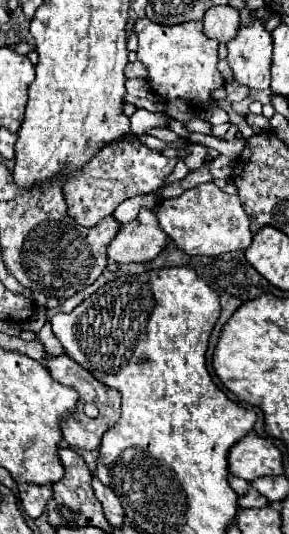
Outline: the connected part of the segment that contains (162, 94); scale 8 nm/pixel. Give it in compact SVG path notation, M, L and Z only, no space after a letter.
M149 18L135 20L135 36L139 40L137 60L147 68L147 84L163 102L177 98L203 106L211 102L211 92L223 88L223 76L217 70L217 46L219 42L209 40L203 34L203 22L185 22L177 26L155 24Z

